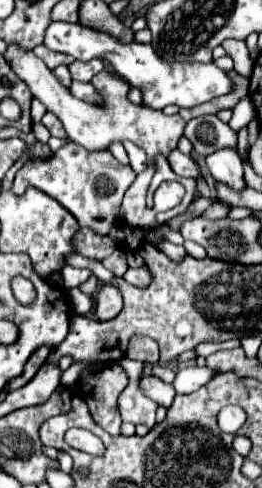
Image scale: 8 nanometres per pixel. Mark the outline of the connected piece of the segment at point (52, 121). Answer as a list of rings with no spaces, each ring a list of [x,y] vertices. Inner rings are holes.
[[[47,112],[47,114],[43,116],[43,124],[45,124],[47,130],[51,132],[51,136],[57,136],[57,138],[65,138],[65,140],[67,140],[67,134],[65,134],[65,130],[63,130],[63,124],[61,124],[51,112]]]

